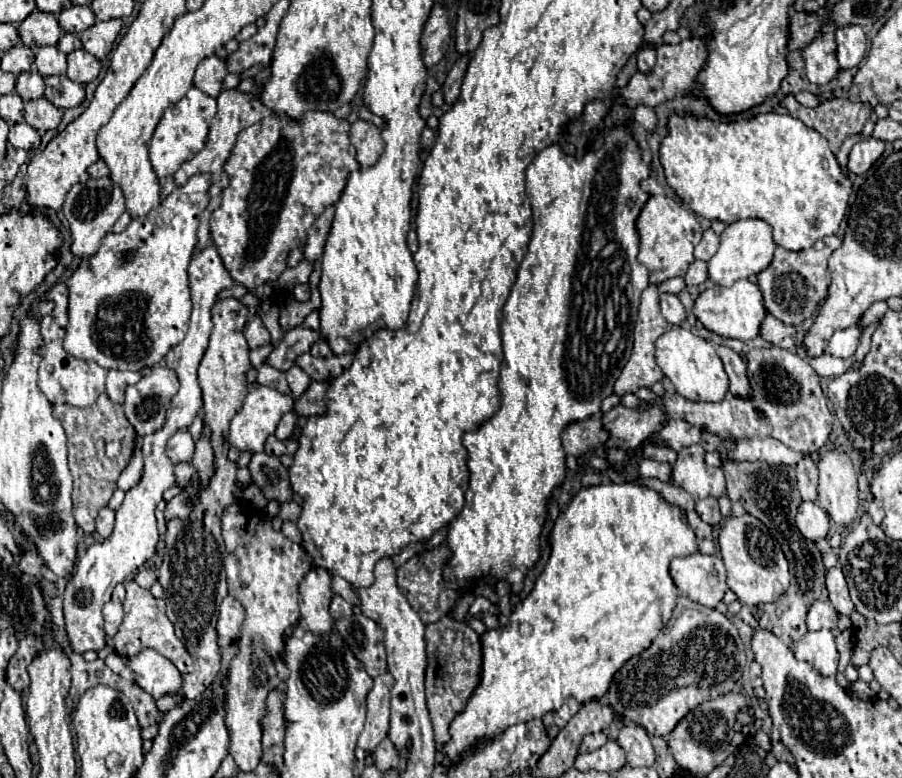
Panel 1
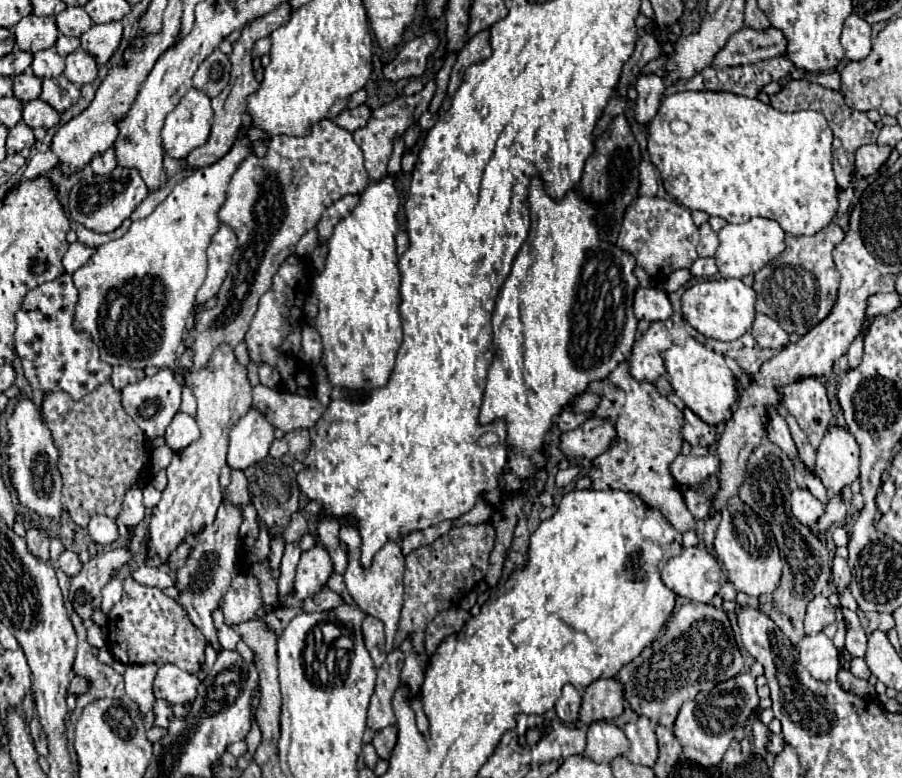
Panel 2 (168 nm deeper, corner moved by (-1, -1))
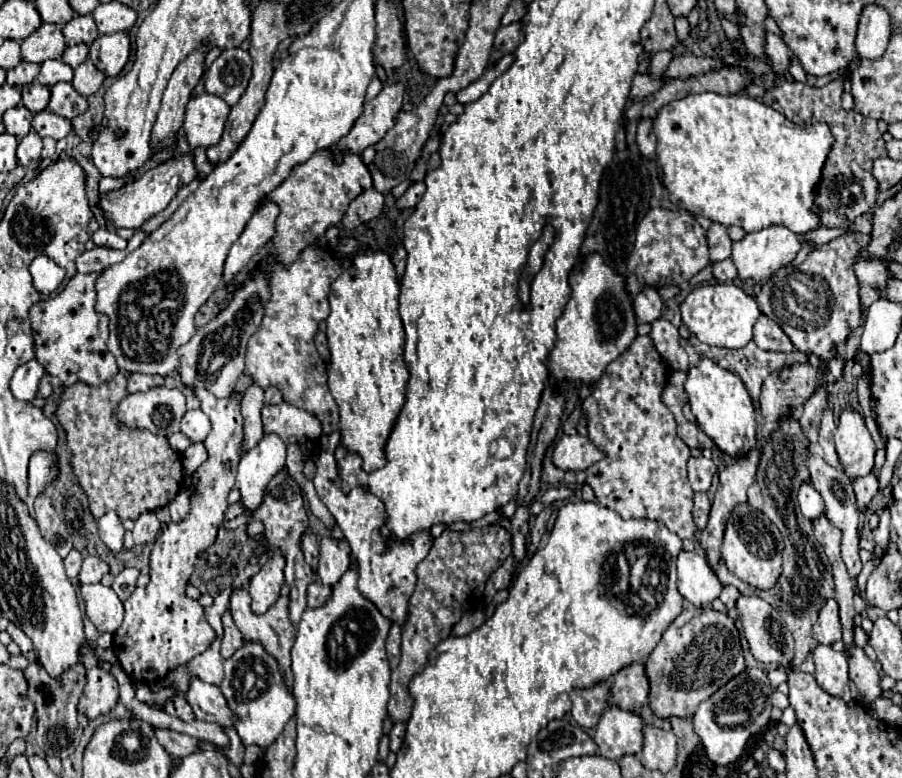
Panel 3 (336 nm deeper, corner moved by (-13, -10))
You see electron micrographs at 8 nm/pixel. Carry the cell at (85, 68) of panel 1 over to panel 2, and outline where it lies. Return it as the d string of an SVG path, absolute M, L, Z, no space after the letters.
M78 48L76 52L72 52L72 54L66 56L64 76L66 76L70 82L74 82L76 86L88 84L88 82L92 82L92 80L98 76L96 60L94 60L88 52L84 52L82 48Z

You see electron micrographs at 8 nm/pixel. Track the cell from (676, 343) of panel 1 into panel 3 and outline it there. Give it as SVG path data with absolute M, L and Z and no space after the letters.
M700 359L700 365L688 371L686 379L686 393L688 393L688 403L692 407L692 413L702 427L702 431L714 441L714 445L730 455L730 457L744 457L752 449L758 447L756 439L756 411L750 401L750 395L740 381L738 375L720 369L714 361L710 359Z

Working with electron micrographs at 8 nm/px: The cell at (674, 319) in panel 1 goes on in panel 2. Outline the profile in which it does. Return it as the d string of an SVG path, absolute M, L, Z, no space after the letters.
M638 288L634 296L634 314L638 320L654 322L672 318L672 302L666 292L656 288Z

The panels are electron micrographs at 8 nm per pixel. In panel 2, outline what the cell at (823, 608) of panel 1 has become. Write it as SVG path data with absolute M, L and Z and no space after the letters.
M816 596L806 610L804 616L804 628L806 634L816 634L822 632L828 624L836 622L836 614L834 614L834 606L828 602L828 598L824 596Z

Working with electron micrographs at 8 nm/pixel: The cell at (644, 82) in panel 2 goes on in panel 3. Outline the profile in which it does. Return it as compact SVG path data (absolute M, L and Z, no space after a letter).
M642 121L638 125L638 133L636 133L636 143L640 153L646 159L654 159L654 149L656 149L656 137L652 135L652 121Z

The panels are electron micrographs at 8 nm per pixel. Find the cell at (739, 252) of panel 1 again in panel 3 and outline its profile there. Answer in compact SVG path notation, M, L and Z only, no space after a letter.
M772 225L754 233L748 233L742 241L732 245L732 261L738 267L738 277L744 279L754 279L754 281L766 281L774 271L780 267L788 265L796 253L800 251L800 241L798 235L792 233L784 225Z

